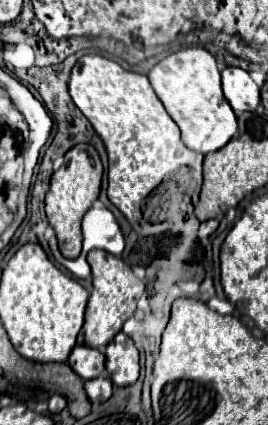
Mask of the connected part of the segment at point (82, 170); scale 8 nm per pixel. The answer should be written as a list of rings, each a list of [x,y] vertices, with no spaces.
[[[77,148],[65,154],[63,166],[51,176],[51,188],[45,198],[45,212],[47,212],[49,226],[57,234],[59,250],[65,258],[77,258],[81,254],[81,218],[91,208],[91,204],[99,198],[101,176],[103,170],[95,168],[89,160],[89,154]]]

